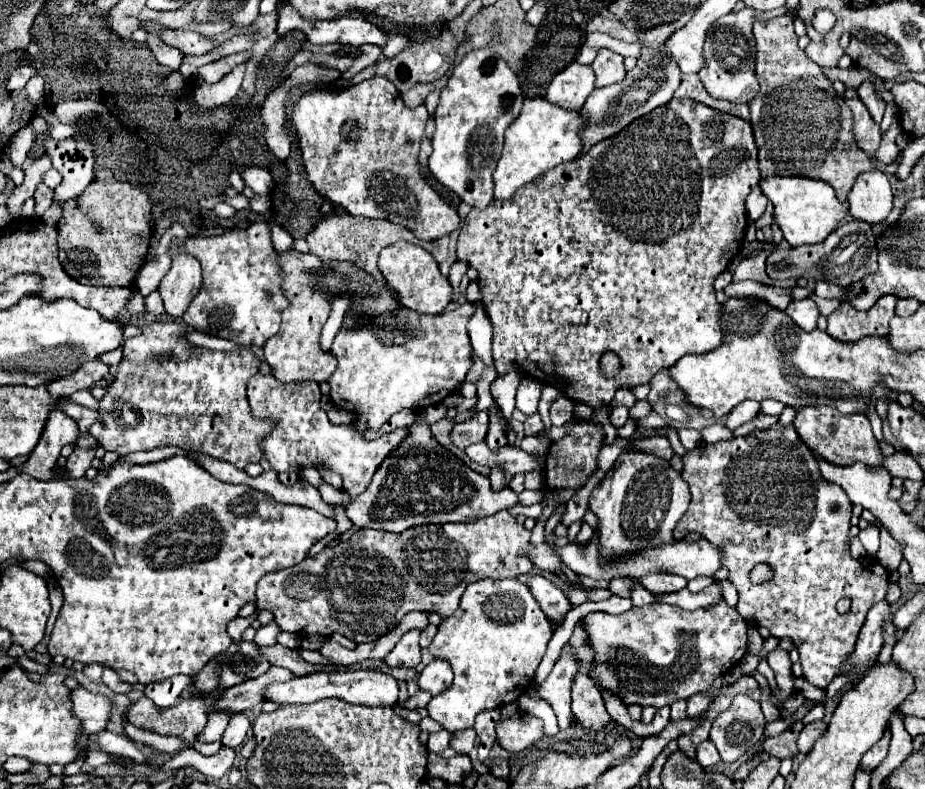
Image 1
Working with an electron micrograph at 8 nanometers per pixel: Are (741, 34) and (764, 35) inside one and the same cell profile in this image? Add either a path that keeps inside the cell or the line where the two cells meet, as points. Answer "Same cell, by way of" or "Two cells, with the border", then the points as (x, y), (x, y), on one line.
Two cells, with the border (748, 103), (755, 98), (760, 88), (755, 76), (756, 42), (753, 36), (752, 25), (756, 17), (771, 19), (776, 15)

